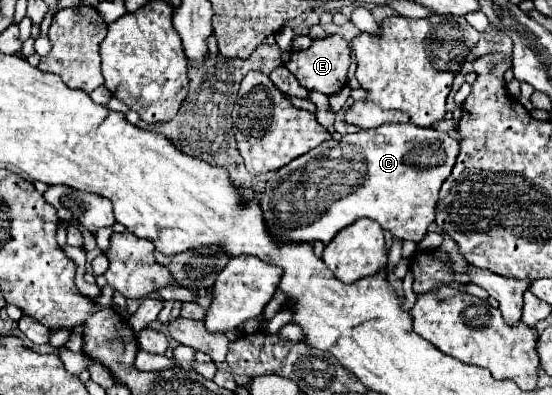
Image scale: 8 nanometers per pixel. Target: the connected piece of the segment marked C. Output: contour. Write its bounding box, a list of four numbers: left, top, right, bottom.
[260,123,460,245]

